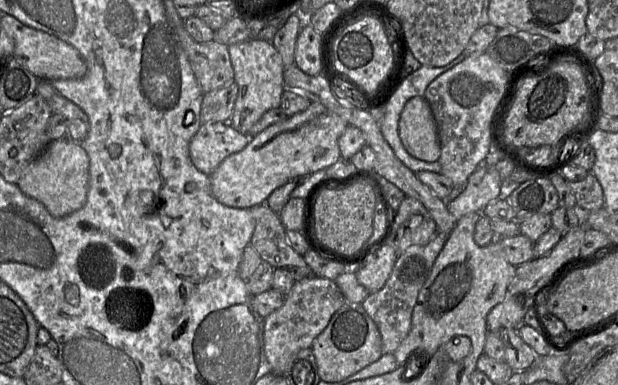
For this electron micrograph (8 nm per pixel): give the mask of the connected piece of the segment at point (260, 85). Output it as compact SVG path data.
M251 39L228 46L234 70L234 82L238 86L230 125L241 134L249 136L249 131L265 112L280 107L281 97L285 91L284 65L282 58L271 42Z

